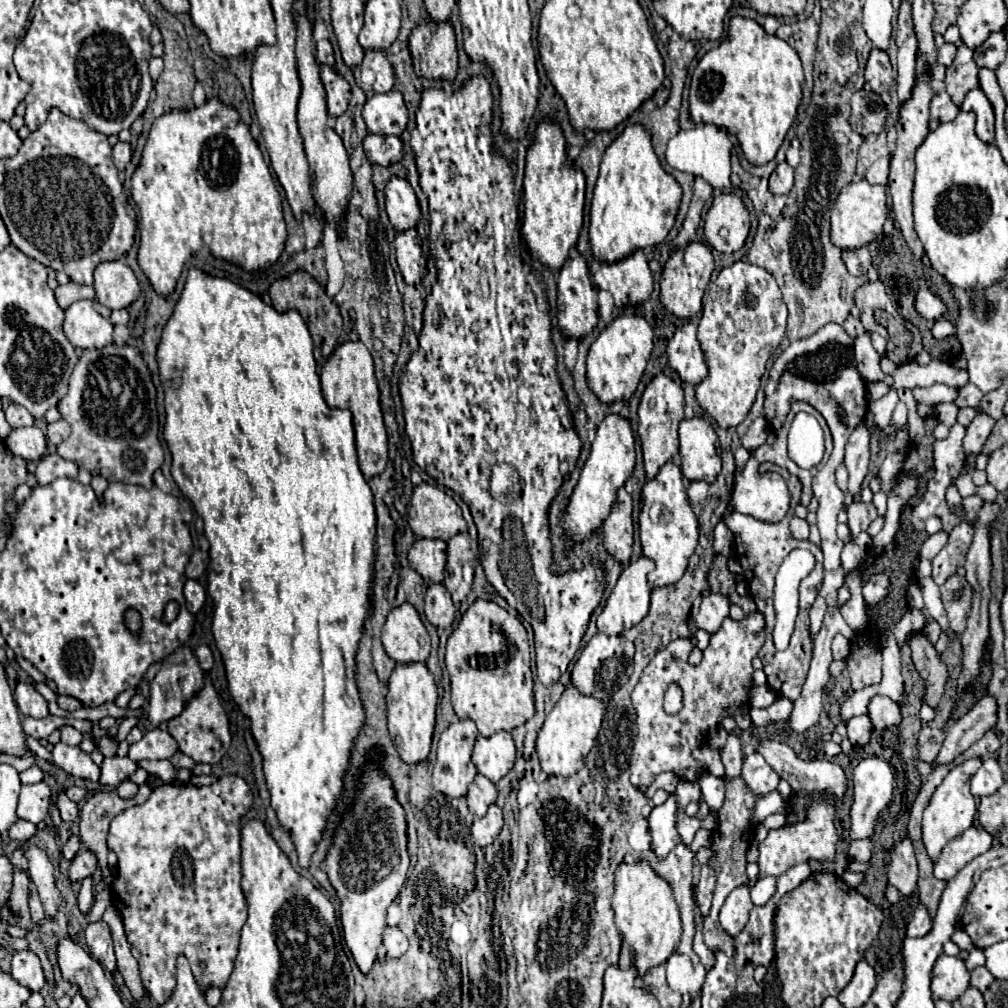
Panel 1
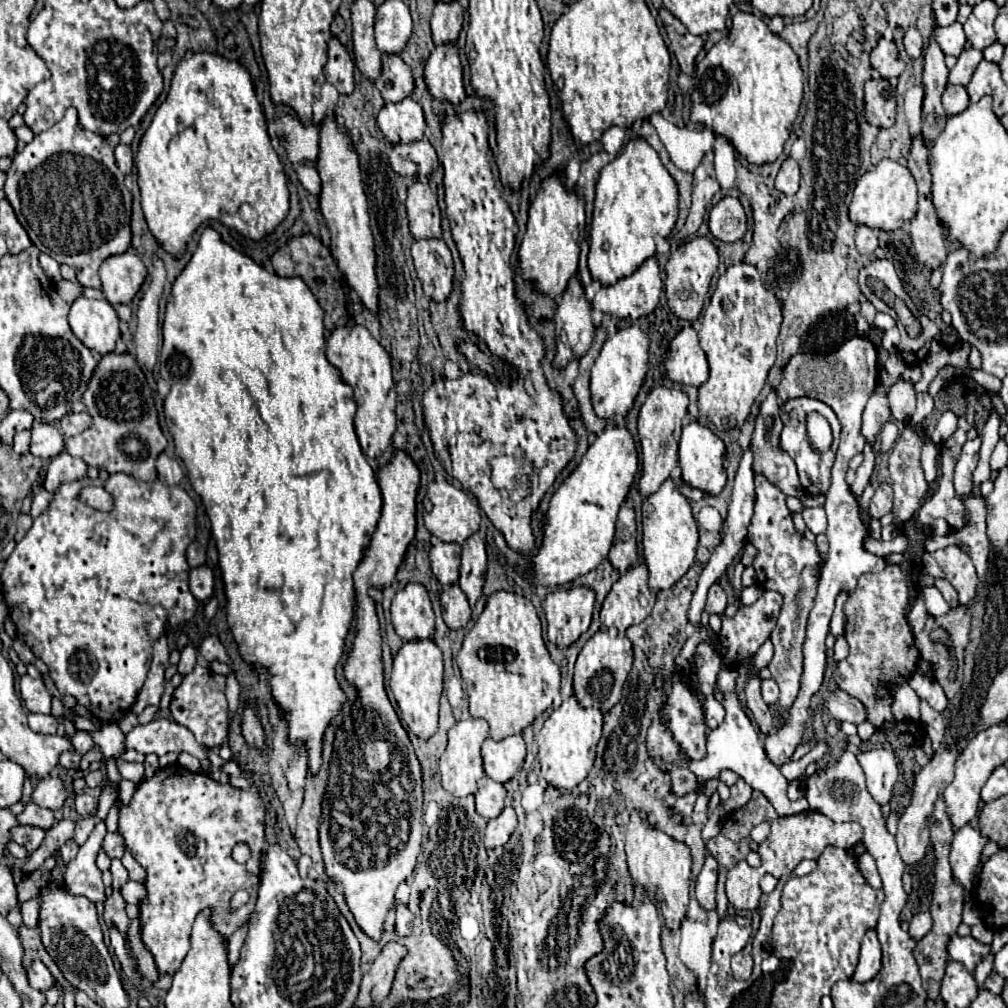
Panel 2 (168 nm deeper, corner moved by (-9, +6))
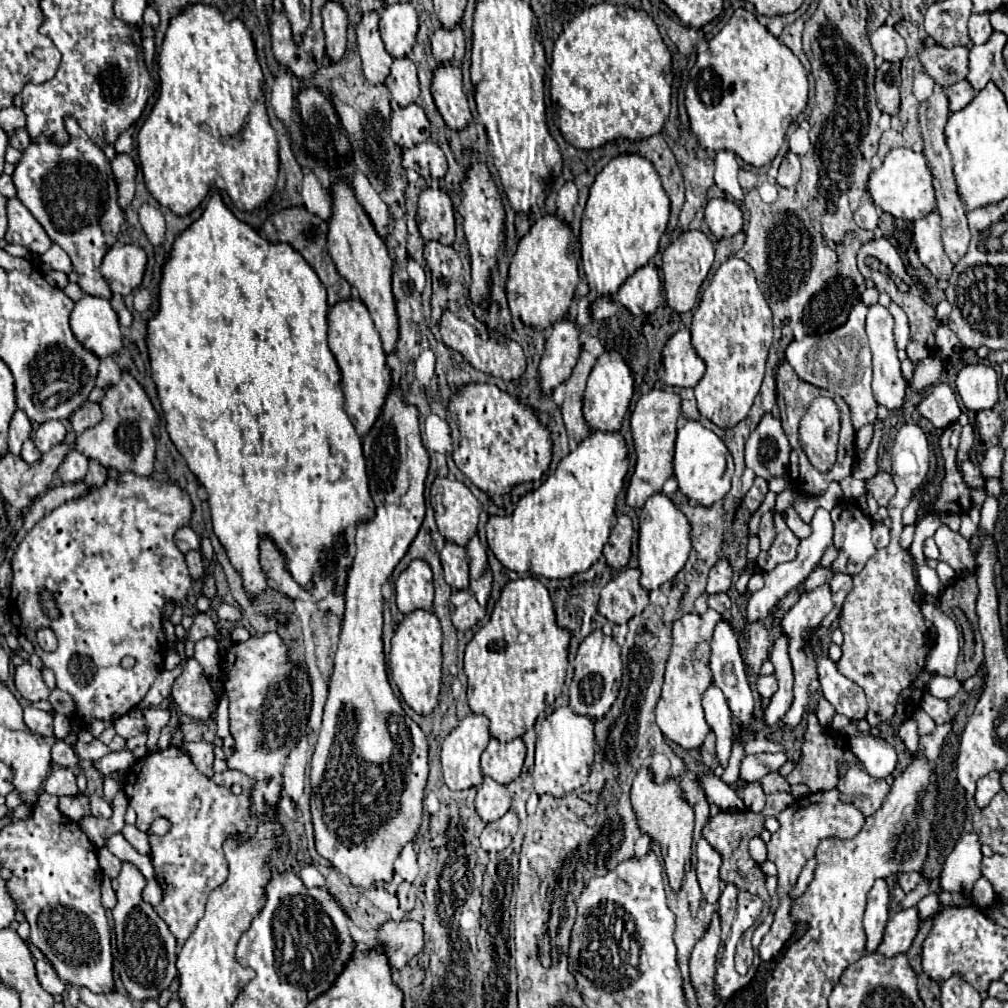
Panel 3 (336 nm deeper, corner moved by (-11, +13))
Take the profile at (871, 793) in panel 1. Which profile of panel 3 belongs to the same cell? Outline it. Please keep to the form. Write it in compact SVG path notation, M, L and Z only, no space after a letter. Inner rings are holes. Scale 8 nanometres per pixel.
M855 737L849 739L851 753L865 765L871 777L887 777L893 773L897 765L895 749L883 737Z

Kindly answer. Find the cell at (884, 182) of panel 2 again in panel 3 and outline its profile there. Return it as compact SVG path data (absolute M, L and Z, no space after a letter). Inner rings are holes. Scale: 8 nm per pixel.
M891 149L883 165L875 171L871 171L867 181L867 191L873 199L873 203L885 211L891 213L897 219L921 219L929 211L935 209L935 191L931 187L931 173L927 169L927 161L921 153L913 153L911 149Z

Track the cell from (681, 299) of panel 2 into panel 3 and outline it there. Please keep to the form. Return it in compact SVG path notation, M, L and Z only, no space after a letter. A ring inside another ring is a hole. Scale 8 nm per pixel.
M685 231L681 233L665 251L663 251L663 287L667 305L677 313L687 313L695 307L699 287L705 281L715 257L715 247L709 237L701 231Z

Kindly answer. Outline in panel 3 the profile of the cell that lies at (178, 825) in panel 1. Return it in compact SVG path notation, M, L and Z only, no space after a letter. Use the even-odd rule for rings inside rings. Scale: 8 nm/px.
M169 747L137 759L127 771L123 791L137 813L135 827L139 831L147 833L155 817L167 817L171 821L171 831L167 835L149 835L149 857L155 867L155 879L163 889L163 901L155 907L155 913L167 923L181 947L195 931L207 895L225 883L223 841L229 837L245 841L257 831L257 817L249 813L251 797L245 791L237 797L229 787L217 785L211 777L197 771L189 755L179 747Z

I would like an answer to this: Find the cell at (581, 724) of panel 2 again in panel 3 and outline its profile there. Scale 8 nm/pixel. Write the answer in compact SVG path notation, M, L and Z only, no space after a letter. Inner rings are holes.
M569 705L555 709L541 725L535 749L535 769L533 785L535 791L551 793L553 797L563 797L573 789L579 789L589 777L593 755L595 755L595 729L593 719L575 713Z

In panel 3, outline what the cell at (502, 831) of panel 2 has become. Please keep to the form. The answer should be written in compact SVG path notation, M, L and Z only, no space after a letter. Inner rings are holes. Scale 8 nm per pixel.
M509 809L501 819L485 825L481 833L481 847L489 853L503 851L505 847L511 845L511 839L517 833L517 827L519 827L519 817L513 809Z

